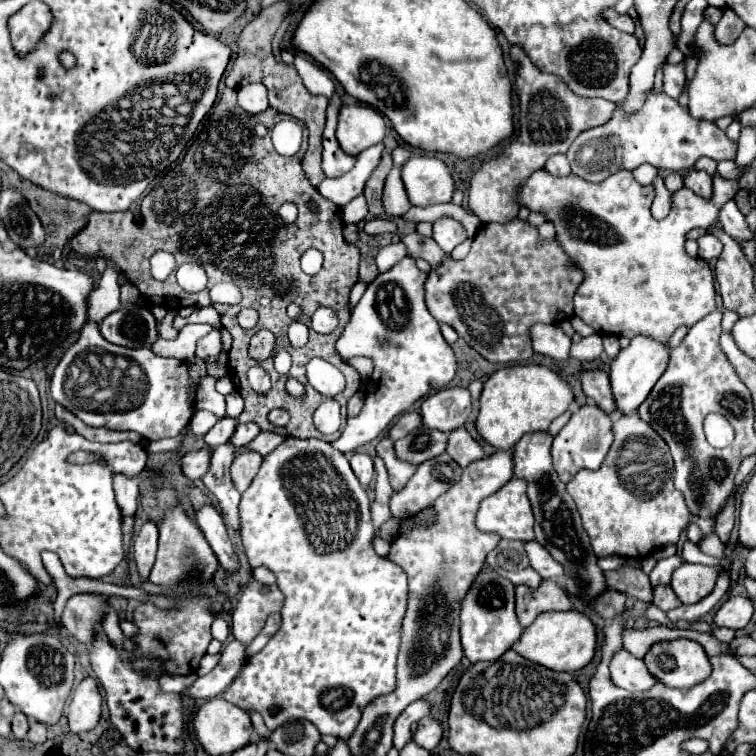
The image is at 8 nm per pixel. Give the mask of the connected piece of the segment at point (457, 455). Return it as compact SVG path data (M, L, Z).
M462 427L462 429L456 429L450 433L450 439L448 439L448 455L452 455L452 459L464 469L468 467L470 463L478 461L484 457L484 449L482 445L472 439L472 435Z

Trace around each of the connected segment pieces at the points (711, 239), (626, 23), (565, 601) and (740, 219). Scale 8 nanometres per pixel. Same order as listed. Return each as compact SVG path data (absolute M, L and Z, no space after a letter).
M706 233L698 239L698 245L700 245L700 251L698 251L698 257L708 261L708 259L716 259L720 253L722 253L722 243L718 237Z
M612 9L612 11L608 11L608 21L610 21L616 29L620 29L620 31L624 31L624 33L634 33L634 21L632 21L628 15L620 15L620 13L616 13L616 11Z
M544 579L536 589L516 587L516 615L522 627L528 627L544 611L568 611L570 607L568 593L554 581Z
M732 199L722 205L722 209L718 211L718 219L720 219L724 231L732 239L752 239L754 237L754 233L748 229L744 215L740 213L740 209L736 207L736 203Z

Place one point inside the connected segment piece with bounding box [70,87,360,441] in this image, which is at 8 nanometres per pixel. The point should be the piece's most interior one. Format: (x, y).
(219, 206)

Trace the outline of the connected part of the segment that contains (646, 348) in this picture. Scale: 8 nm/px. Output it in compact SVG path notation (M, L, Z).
M636 335L626 349L622 349L614 361L612 361L612 371L610 371L610 383L614 391L614 399L618 405L618 413L626 415L638 409L638 405L648 397L660 375L666 371L670 361L670 347L668 343L656 341L650 335Z

